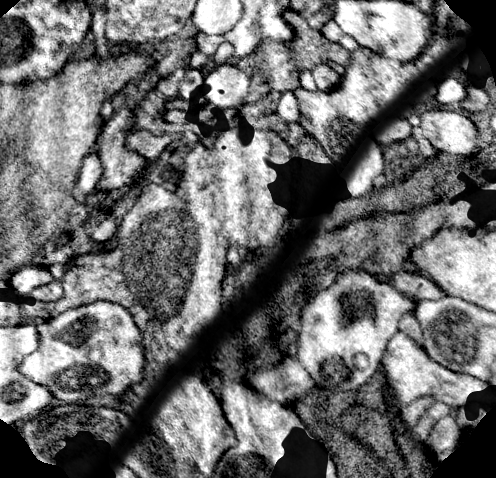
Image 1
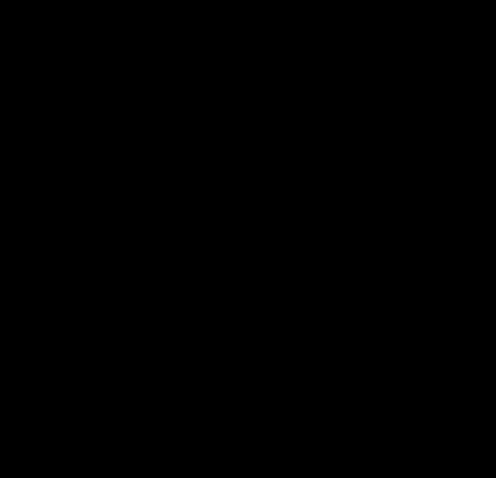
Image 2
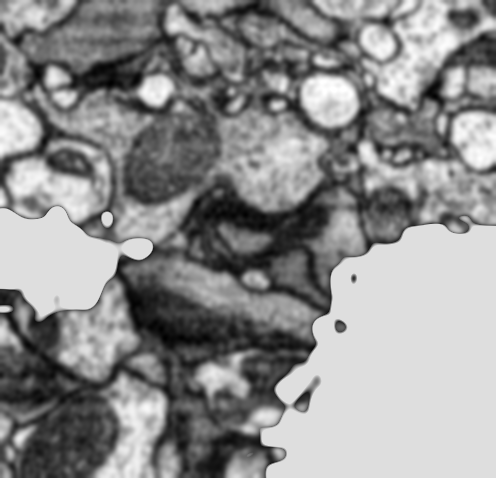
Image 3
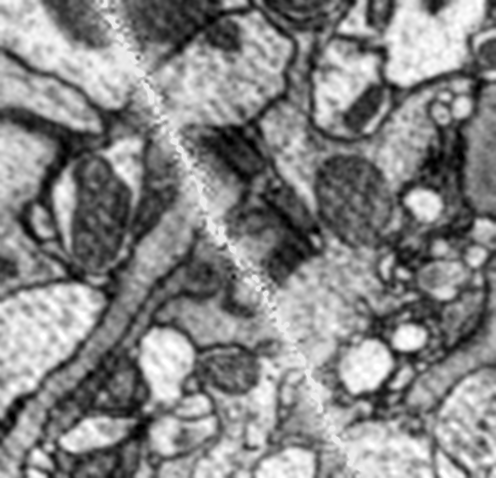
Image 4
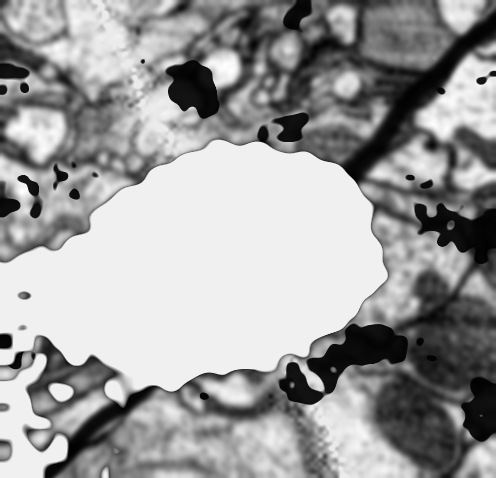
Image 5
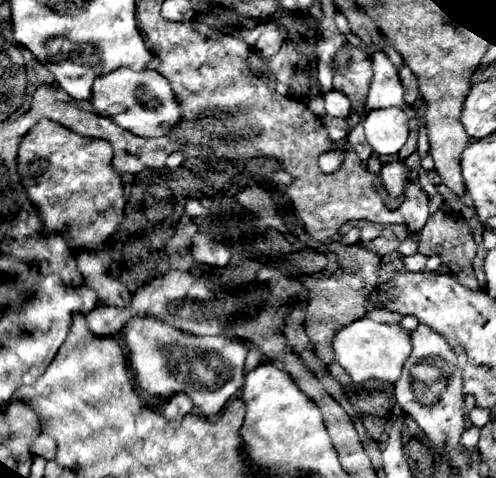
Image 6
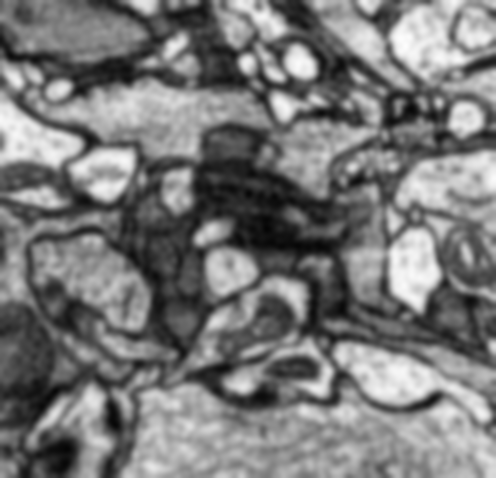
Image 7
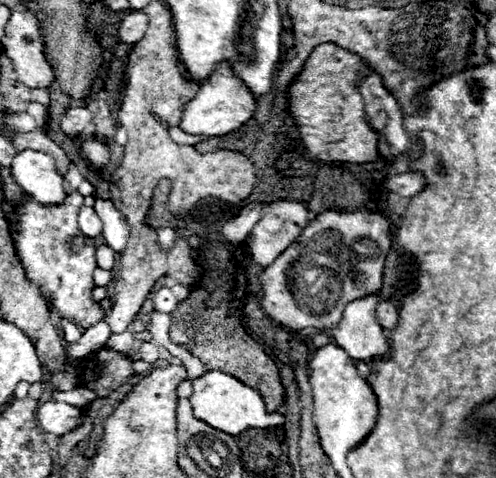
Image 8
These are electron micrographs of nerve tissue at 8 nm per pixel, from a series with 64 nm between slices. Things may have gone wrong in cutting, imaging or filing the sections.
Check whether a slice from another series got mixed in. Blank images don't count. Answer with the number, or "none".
none

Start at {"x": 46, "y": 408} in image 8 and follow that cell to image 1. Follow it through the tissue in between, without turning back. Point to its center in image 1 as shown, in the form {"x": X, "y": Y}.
{"x": 390, "y": 29}

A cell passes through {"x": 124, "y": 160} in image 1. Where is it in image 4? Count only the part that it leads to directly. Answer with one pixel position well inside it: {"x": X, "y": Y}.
{"x": 440, "y": 246}

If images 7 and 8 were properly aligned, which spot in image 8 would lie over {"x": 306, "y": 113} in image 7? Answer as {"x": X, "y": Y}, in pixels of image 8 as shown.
{"x": 122, "y": 252}

